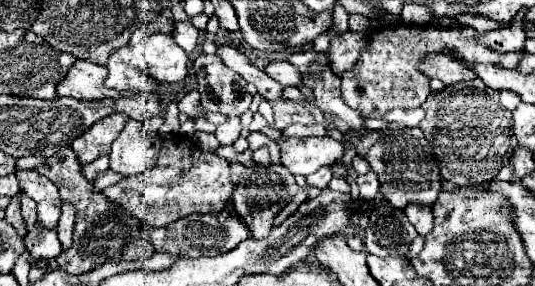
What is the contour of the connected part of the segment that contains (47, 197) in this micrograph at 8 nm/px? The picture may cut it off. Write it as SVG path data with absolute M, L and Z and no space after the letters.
M16 169L16 177L22 191L38 203L38 219L42 221L42 225L48 229L56 229L62 205L56 185L52 185L48 179L42 179L40 173L30 169Z

